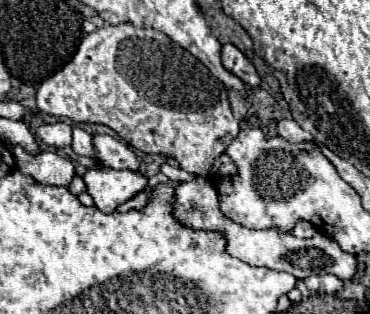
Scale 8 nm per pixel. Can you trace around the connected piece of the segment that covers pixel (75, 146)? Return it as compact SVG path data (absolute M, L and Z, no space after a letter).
M74 128L72 130L72 136L74 136L74 142L72 142L72 150L80 156L88 156L88 158L94 158L96 160L96 148L94 148L94 140L92 140L92 134L80 130L80 128Z

